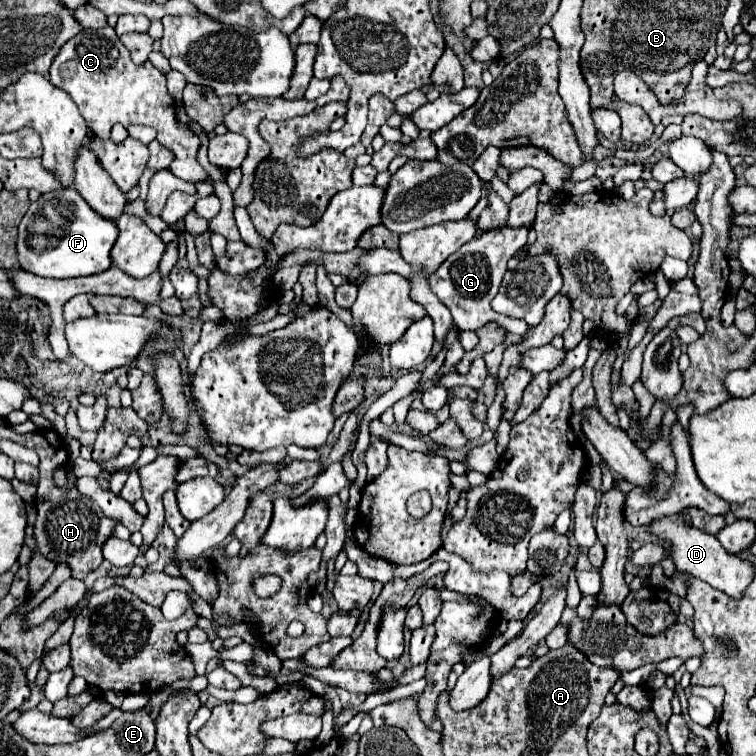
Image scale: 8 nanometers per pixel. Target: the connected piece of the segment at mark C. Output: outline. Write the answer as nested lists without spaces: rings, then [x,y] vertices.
[[[111,27],[83,29],[73,39],[69,39],[59,49],[49,67],[49,81],[71,95],[87,127],[97,137],[109,139],[109,131],[115,123],[121,123],[125,127],[133,123],[149,125],[157,129],[157,141],[175,153],[171,171],[179,179],[195,185],[209,177],[197,161],[201,139],[195,133],[191,133],[187,125],[181,125],[175,119],[173,99],[165,87],[165,75],[159,69],[155,69],[151,61],[135,65],[129,57],[127,47],[121,43],[121,39]]]

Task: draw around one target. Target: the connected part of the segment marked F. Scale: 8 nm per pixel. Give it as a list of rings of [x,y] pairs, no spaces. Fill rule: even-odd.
[[[75,189],[51,191],[41,195],[39,201],[31,203],[29,211],[25,213],[19,225],[17,259],[23,271],[39,277],[69,279],[95,275],[109,269],[109,251],[115,239],[117,225],[103,221],[103,217],[97,217],[97,213],[93,213],[93,209],[85,205],[85,199]],[[31,217],[45,217],[41,219],[41,233],[31,233]]]

